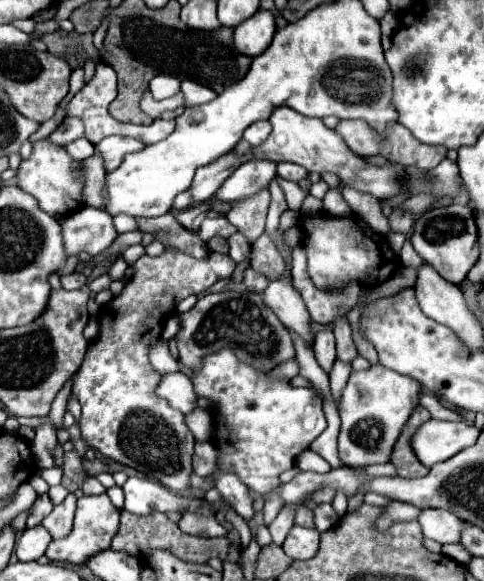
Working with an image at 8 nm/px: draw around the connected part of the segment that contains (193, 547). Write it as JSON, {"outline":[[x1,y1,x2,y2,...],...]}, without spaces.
{"outline":[[122,511,120,531,118,531,118,537,114,537,114,541,112,541,112,549,124,551,134,557,146,557,146,555,154,553,156,549,164,549,164,551,172,551,172,555,176,555,178,559,188,561,188,563,208,563,212,557,218,557,222,563,224,561,238,563,238,557,240,557,240,549,228,537,216,537,216,539,190,537,190,535,182,533,178,529,178,525,174,521,170,521,164,513,152,513,150,517,134,517,134,515]]}

